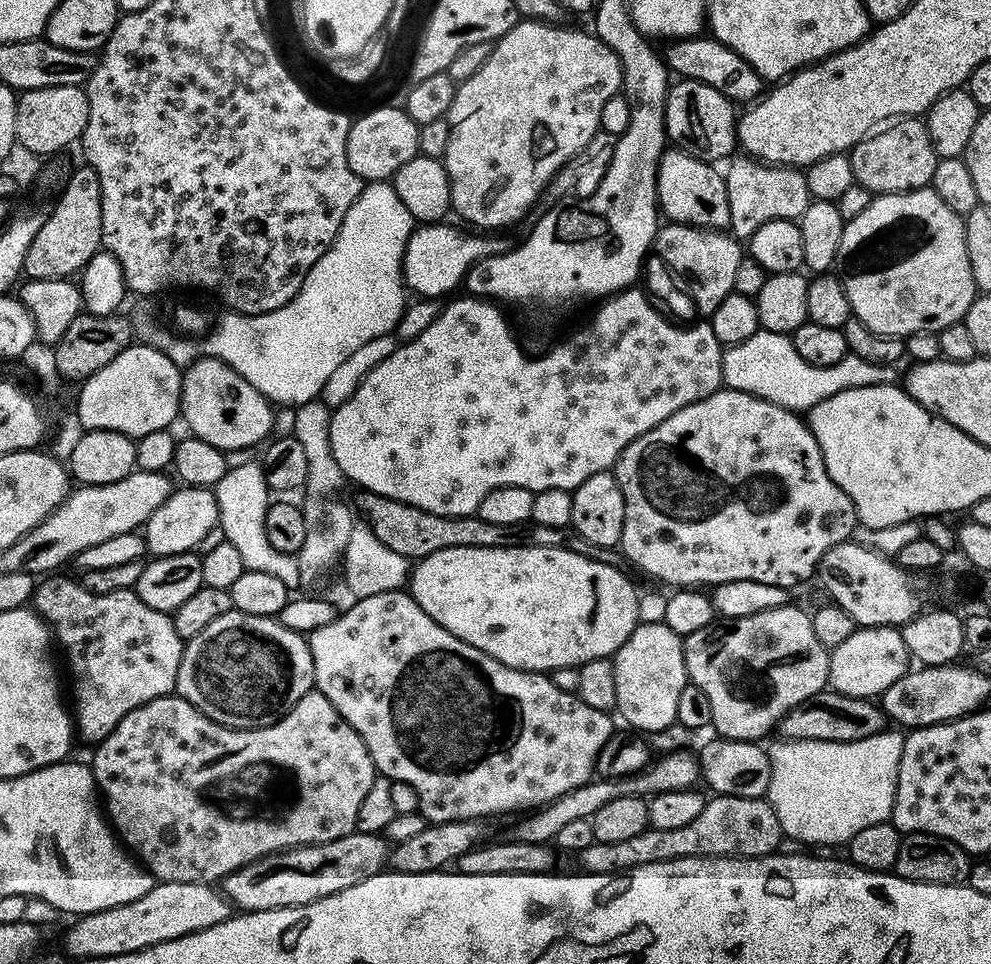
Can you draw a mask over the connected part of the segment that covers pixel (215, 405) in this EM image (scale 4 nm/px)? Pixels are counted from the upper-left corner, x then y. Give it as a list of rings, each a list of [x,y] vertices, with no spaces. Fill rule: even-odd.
[[[196,358],[182,372],[180,416],[188,423],[187,431],[202,438],[202,442],[210,442],[210,446],[218,446],[226,454],[255,444],[263,445],[272,432],[273,405],[230,365],[215,358],[203,359]]]

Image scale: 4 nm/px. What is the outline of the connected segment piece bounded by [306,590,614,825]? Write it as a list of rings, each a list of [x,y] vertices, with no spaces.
[[[407,591],[370,594],[370,598],[356,600],[353,605],[345,612],[343,609],[330,626],[307,633],[306,639],[314,658],[315,691],[326,694],[326,698],[330,698],[330,706],[334,706],[334,710],[338,710],[338,714],[342,714],[342,718],[346,718],[348,725],[362,738],[379,775],[414,786],[420,803],[419,812],[427,818],[429,825],[459,820],[480,822],[483,816],[500,816],[503,812],[516,812],[519,808],[536,810],[562,798],[562,794],[570,794],[570,790],[578,790],[578,786],[593,779],[602,746],[606,746],[614,734],[613,717],[609,713],[594,710],[594,706],[586,706],[579,696],[560,690],[551,675],[511,668],[470,646],[470,642],[462,642],[462,638],[450,634],[450,630],[438,626],[438,622],[434,622],[434,618],[430,618],[430,614],[426,614],[426,610],[422,610],[422,606],[418,606]]]

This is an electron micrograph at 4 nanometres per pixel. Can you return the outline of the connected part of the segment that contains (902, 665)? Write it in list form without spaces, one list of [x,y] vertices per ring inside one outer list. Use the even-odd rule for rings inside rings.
[[[857,627],[854,634],[850,634],[850,638],[846,638],[846,642],[842,642],[842,646],[831,649],[828,658],[828,684],[830,685],[831,691],[841,692],[847,696],[863,696],[865,698],[876,698],[879,697],[881,692],[886,690],[886,686],[891,686],[893,682],[898,682],[898,678],[902,678],[906,673],[910,671],[910,657],[908,654],[908,647],[904,641],[904,633],[899,627],[895,628],[861,628]]]

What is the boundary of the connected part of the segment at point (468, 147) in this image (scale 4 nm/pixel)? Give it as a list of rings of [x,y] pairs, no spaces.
[[[517,19],[516,25],[492,45],[490,58],[486,58],[486,66],[466,78],[466,82],[458,85],[454,94],[454,102],[450,106],[446,117],[450,126],[450,142],[446,142],[446,154],[442,161],[444,169],[448,171],[448,180],[452,184],[452,206],[451,211],[457,212],[468,224],[473,224],[476,230],[508,230],[511,224],[516,224],[536,204],[544,183],[550,181],[560,172],[564,165],[568,164],[574,157],[587,149],[588,143],[600,130],[600,119],[602,118],[602,106],[606,106],[609,98],[614,98],[622,88],[622,66],[620,60],[591,31],[579,32],[576,28],[560,28],[559,23],[547,20]]]

